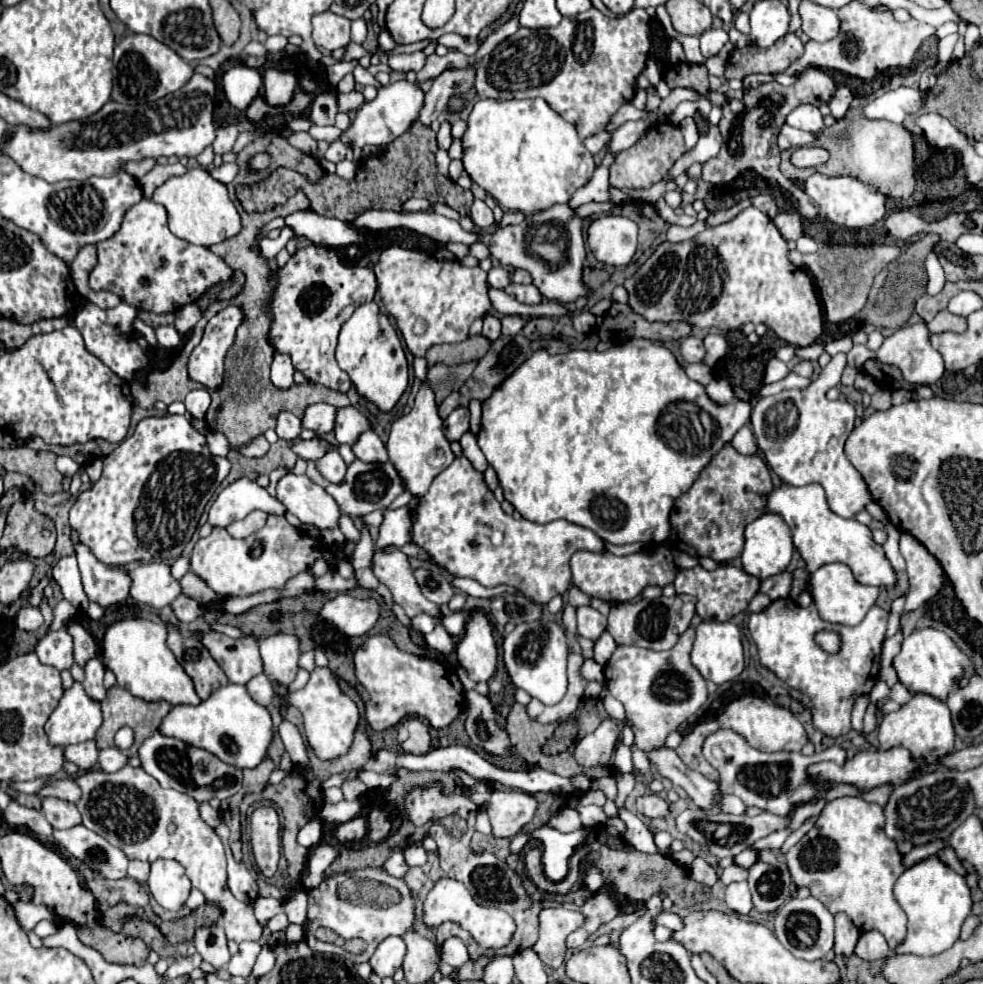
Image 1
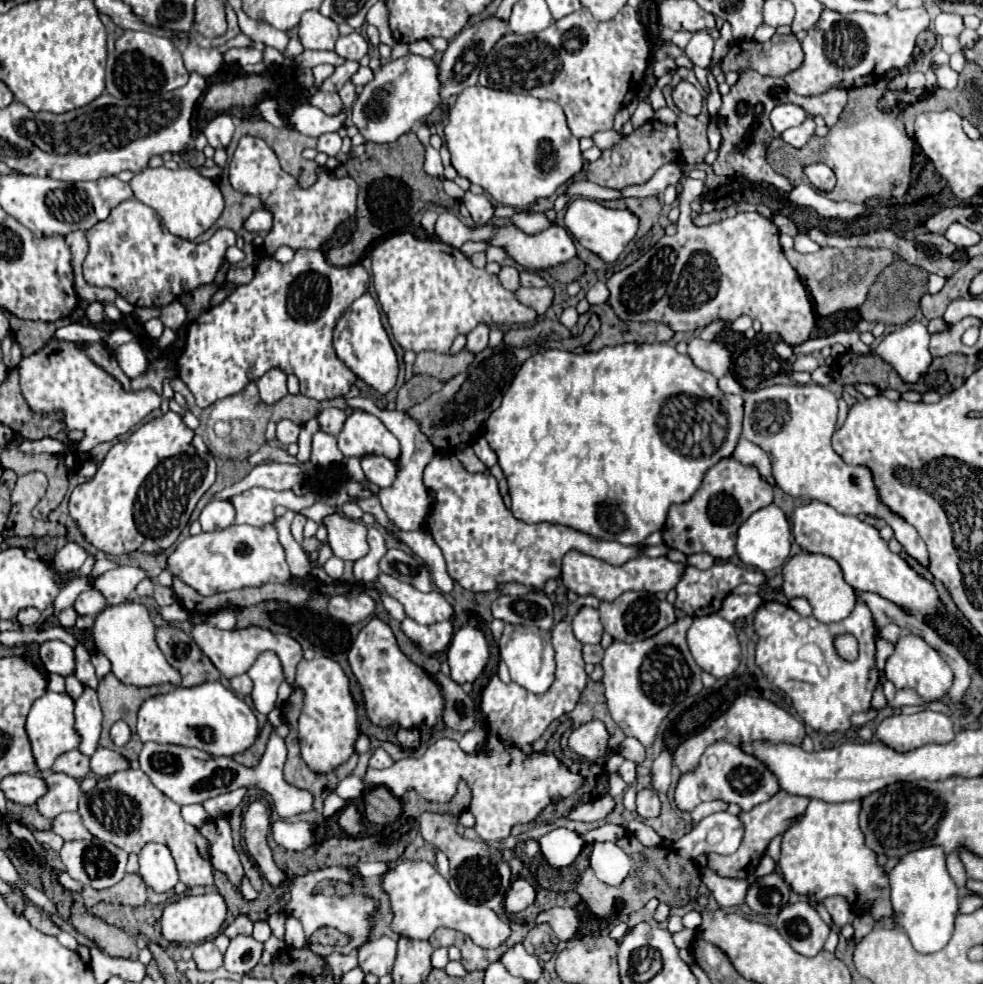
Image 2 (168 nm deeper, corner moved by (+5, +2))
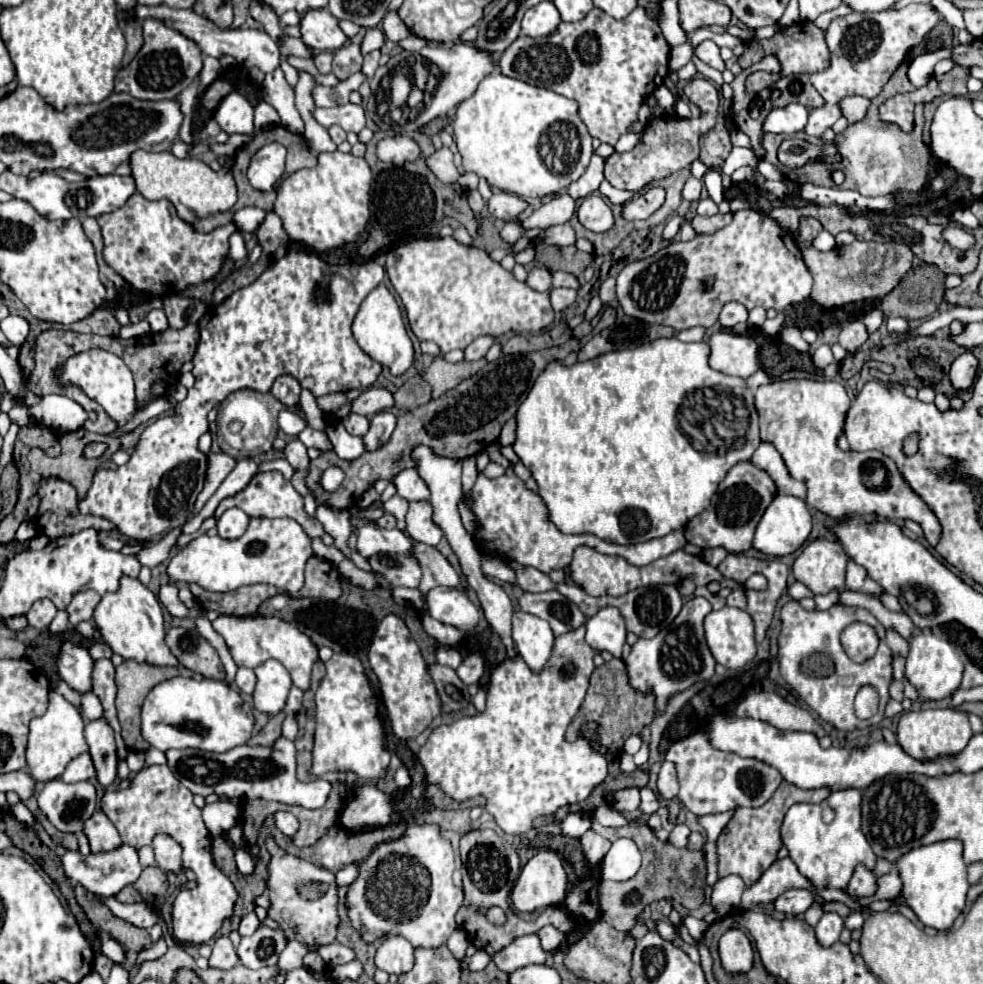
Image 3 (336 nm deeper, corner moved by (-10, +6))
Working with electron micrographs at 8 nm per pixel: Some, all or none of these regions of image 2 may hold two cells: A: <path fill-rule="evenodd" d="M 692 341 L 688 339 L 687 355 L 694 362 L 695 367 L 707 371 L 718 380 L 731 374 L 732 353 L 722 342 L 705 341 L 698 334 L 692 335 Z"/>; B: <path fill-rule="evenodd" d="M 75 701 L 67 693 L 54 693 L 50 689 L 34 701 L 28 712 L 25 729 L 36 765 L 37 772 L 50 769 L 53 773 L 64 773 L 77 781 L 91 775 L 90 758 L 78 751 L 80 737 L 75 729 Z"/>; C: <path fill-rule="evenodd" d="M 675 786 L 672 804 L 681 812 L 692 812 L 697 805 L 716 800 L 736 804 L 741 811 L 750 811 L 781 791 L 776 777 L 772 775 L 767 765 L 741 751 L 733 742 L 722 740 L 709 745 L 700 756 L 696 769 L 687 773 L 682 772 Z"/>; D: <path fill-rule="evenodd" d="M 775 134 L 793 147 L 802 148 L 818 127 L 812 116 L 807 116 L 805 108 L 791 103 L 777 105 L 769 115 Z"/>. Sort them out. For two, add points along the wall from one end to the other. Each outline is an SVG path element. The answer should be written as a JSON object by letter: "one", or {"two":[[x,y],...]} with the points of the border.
{"A":"one","B":{"two":[[77,748],[60,754],[51,765],[51,768]]},"C":"one","D":{"two":[[807,116],[800,124],[785,129],[779,135]]}}

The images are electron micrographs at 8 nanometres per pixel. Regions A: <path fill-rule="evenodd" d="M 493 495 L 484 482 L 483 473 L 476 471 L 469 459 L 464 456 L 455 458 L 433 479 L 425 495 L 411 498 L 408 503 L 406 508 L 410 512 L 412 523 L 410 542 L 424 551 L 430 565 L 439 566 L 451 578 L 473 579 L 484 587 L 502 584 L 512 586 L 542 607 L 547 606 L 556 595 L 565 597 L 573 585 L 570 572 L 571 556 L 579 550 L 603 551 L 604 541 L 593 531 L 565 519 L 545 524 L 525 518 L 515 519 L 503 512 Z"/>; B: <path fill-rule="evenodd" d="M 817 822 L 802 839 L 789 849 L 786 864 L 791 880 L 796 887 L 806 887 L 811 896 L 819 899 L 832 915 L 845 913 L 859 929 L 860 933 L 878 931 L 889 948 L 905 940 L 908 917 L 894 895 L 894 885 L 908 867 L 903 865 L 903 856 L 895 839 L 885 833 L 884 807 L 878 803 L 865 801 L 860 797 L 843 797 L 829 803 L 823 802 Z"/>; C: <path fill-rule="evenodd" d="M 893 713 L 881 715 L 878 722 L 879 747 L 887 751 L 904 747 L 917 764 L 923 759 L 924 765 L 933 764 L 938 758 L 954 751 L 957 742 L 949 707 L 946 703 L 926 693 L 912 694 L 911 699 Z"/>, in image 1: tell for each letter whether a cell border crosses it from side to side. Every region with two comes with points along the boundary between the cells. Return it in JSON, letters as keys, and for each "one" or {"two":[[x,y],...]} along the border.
{"A":"one","B":"one","C":"one"}

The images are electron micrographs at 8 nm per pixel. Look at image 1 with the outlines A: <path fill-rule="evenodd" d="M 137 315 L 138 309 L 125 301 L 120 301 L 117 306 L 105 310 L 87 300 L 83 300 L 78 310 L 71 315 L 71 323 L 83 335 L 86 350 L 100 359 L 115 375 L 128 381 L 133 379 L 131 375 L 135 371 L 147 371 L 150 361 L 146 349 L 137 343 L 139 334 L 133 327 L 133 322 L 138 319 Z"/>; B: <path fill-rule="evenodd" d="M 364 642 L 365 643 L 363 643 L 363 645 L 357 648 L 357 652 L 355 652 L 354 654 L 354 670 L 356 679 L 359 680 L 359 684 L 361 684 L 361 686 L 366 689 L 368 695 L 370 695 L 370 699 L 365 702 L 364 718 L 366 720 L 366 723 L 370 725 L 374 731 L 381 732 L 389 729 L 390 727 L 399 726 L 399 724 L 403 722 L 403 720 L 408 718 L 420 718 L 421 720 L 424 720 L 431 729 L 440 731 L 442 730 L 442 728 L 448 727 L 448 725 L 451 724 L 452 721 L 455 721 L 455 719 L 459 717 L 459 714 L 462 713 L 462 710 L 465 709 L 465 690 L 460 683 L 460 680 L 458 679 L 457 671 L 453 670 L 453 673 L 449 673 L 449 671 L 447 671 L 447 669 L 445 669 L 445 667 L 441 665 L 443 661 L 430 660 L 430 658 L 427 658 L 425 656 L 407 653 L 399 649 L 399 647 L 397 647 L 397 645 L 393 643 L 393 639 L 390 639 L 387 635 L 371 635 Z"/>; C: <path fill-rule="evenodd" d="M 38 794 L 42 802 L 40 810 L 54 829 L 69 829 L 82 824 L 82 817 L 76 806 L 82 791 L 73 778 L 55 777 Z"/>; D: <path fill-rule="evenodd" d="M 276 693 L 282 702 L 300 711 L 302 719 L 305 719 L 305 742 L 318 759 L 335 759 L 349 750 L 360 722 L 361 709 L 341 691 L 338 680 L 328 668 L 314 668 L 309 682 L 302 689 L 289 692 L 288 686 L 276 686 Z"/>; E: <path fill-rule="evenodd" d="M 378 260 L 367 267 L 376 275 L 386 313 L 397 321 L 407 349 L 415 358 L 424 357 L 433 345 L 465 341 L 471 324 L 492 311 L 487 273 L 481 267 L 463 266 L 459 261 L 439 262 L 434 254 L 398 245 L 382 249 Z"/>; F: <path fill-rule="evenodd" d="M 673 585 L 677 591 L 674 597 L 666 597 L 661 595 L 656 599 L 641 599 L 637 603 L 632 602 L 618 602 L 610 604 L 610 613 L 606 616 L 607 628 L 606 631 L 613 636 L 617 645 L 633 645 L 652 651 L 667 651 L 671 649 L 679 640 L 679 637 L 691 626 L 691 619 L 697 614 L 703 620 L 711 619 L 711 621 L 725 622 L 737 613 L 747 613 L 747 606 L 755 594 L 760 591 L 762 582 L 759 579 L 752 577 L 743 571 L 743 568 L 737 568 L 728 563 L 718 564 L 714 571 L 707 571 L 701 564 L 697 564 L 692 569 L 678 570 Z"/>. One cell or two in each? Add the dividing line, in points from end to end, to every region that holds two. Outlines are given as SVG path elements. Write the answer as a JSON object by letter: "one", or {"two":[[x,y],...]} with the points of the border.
{"A":"one","B":"one","C":{"two":[[41,798],[45,795],[57,796],[75,804]]},"D":"one","E":"one","F":{"two":[[677,594],[690,594],[696,600],[696,613]]}}

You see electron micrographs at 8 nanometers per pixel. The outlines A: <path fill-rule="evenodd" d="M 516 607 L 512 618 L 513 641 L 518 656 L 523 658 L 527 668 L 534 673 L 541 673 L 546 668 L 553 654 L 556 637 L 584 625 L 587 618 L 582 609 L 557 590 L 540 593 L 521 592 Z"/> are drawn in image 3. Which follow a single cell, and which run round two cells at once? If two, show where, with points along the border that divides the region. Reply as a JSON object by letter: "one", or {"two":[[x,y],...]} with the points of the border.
{"A":{"two":[[516,608],[542,618],[550,627],[555,637]]}}

